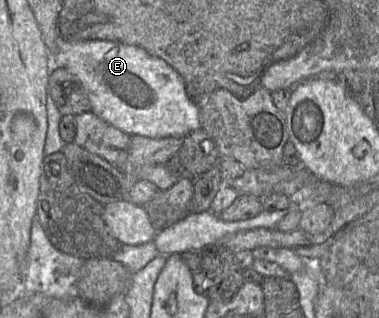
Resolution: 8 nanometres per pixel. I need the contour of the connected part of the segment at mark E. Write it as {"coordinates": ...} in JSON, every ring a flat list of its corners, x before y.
{"coordinates":[[106,40,61,41,60,61,54,66,65,68,77,77,94,114,129,135,184,137,201,127,199,106,188,96,182,77,163,59,150,55,143,48]]}

